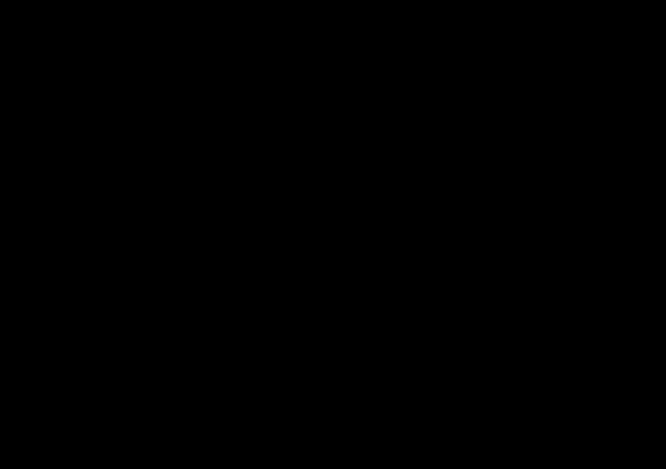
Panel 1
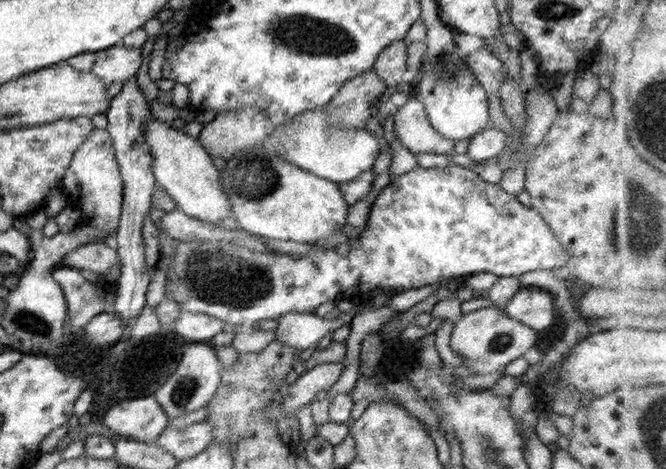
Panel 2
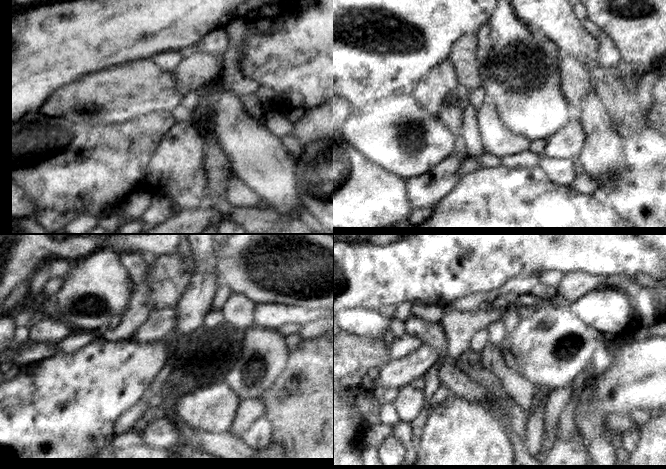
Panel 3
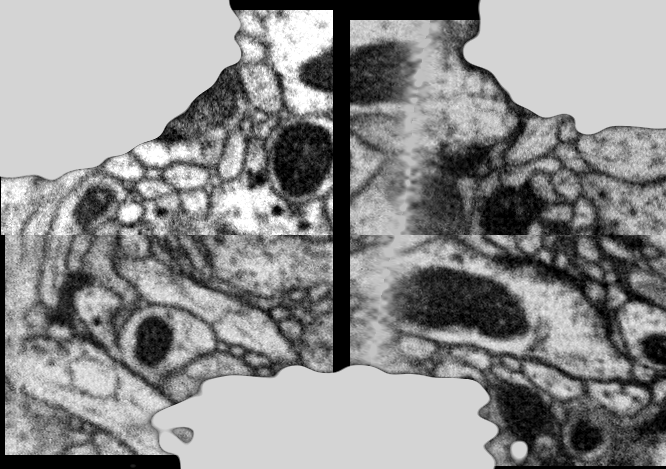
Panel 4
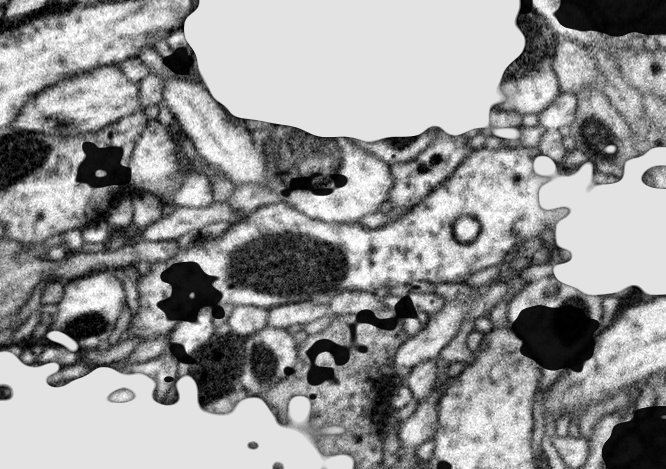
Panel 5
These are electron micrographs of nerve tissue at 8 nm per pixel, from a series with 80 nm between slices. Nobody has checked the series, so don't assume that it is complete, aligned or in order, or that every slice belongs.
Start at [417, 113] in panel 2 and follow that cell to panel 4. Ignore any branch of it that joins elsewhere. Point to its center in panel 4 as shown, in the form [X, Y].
[183, 177]

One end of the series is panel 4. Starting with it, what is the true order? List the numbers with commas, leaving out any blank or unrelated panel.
4, 5, 3, 2

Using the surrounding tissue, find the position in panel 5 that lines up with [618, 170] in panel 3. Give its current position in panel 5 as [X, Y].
[609, 136]

